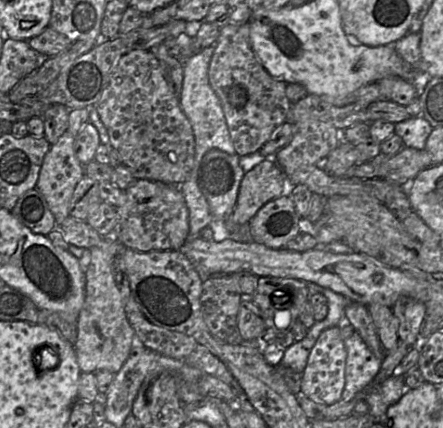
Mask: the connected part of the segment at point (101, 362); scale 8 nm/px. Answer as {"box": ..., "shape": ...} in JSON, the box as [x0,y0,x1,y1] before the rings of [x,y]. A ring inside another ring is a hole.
{"box":[74,236,135,374],"shape":[[[113,236],[103,237],[98,246],[90,251],[90,263],[85,273],[85,300],[77,320],[77,339],[74,344],[77,364],[83,373],[95,373],[98,370],[107,370],[116,374],[128,359],[135,344],[135,334],[131,327],[123,305],[120,287],[115,283],[112,273],[112,263],[126,247]]]}

